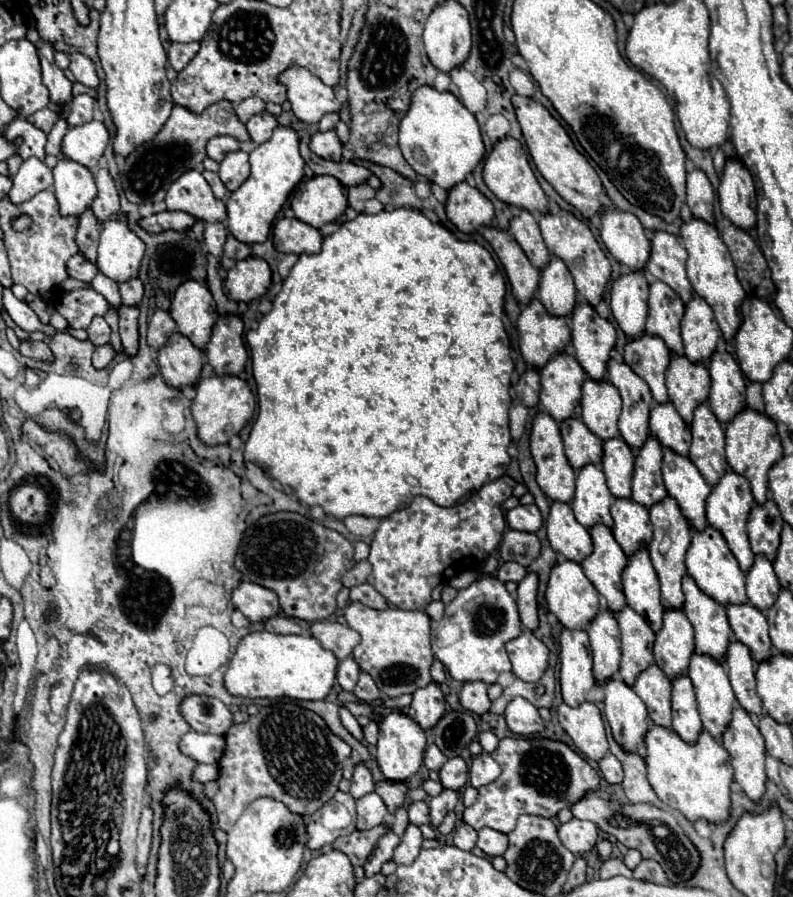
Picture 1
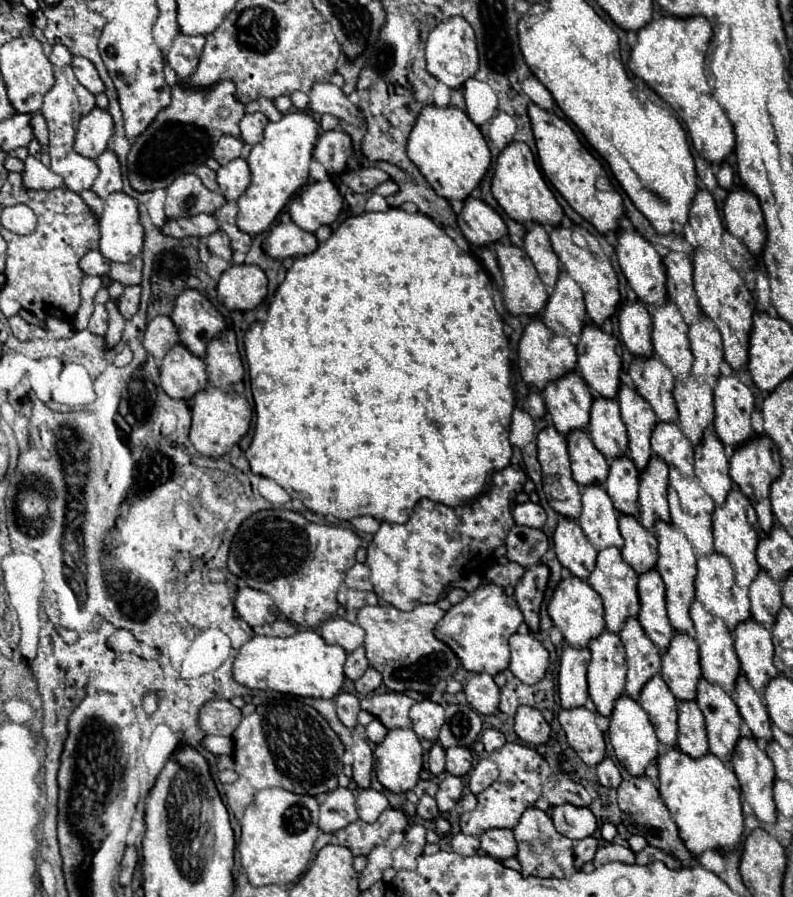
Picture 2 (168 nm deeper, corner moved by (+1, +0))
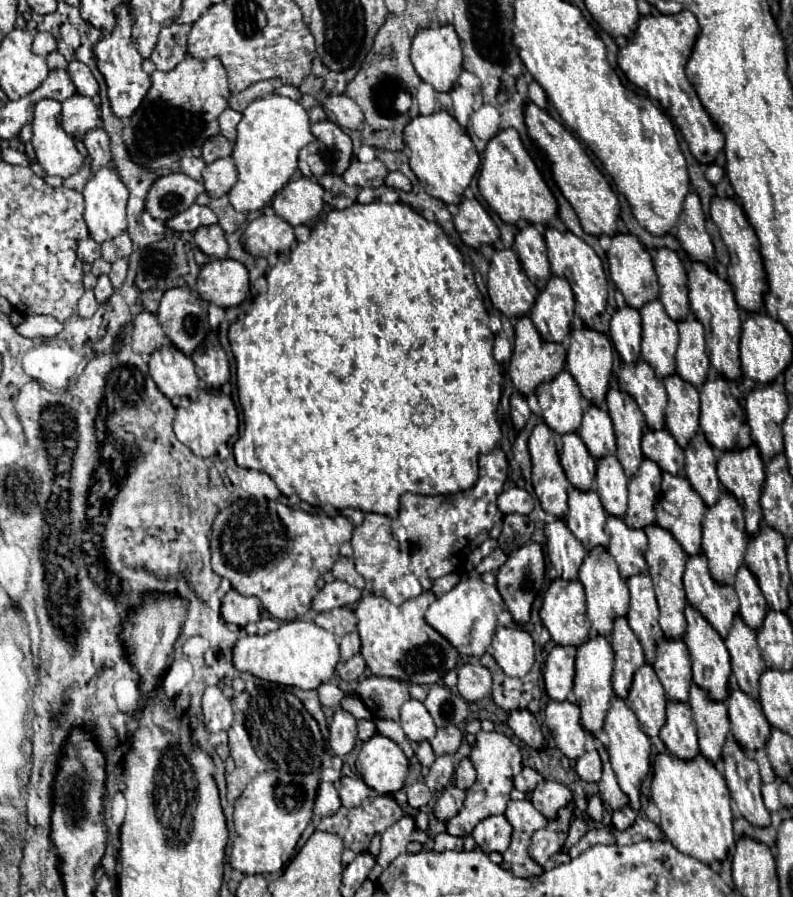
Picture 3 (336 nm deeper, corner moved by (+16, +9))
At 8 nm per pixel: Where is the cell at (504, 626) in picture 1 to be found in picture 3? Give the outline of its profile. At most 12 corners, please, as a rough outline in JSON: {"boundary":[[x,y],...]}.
{"boundary":[[478,575],[426,611],[460,655],[482,657],[504,601]]}

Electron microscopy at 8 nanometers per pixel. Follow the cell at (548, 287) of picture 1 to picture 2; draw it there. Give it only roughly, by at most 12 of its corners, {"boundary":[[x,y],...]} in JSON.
{"boundary":[[561,270],[541,320],[563,336],[585,326],[577,282]]}

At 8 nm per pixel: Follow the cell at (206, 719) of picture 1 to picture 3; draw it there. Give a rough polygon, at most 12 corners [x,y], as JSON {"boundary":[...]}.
{"boundary":[[208,687],[200,719],[208,731],[228,729],[232,699]]}

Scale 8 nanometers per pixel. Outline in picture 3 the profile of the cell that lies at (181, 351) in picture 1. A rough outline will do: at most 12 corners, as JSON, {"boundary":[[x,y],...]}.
{"boundary":[[166,343],[150,355],[156,387],[168,399],[198,395],[194,363]]}

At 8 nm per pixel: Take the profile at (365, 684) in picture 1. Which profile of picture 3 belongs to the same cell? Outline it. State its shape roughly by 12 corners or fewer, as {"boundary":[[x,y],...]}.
{"boundary":[[362,655],[340,661],[336,671],[342,681],[358,681],[366,671]]}

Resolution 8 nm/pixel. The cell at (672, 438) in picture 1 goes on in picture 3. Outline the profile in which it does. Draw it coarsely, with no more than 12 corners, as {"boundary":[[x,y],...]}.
{"boundary":[[648,429],[644,457],[678,475],[684,451],[666,429]]}

